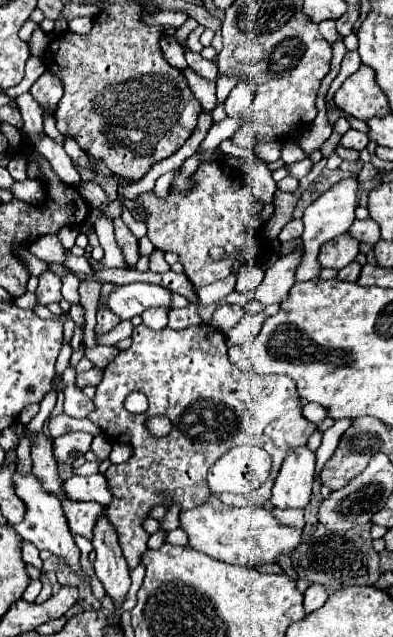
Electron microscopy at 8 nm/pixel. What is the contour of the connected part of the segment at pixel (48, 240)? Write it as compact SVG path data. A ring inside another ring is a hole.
M42 236L34 242L34 256L44 262L64 262L64 246L56 236Z

